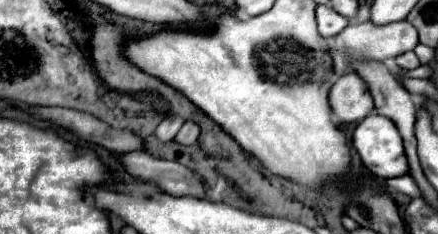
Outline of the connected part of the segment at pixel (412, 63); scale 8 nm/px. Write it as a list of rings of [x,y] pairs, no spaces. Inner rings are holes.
[[[405,52],[405,54],[397,56],[395,60],[397,60],[397,64],[399,64],[403,70],[413,70],[413,68],[421,66],[421,62],[419,62],[417,56],[415,56],[415,52]]]

